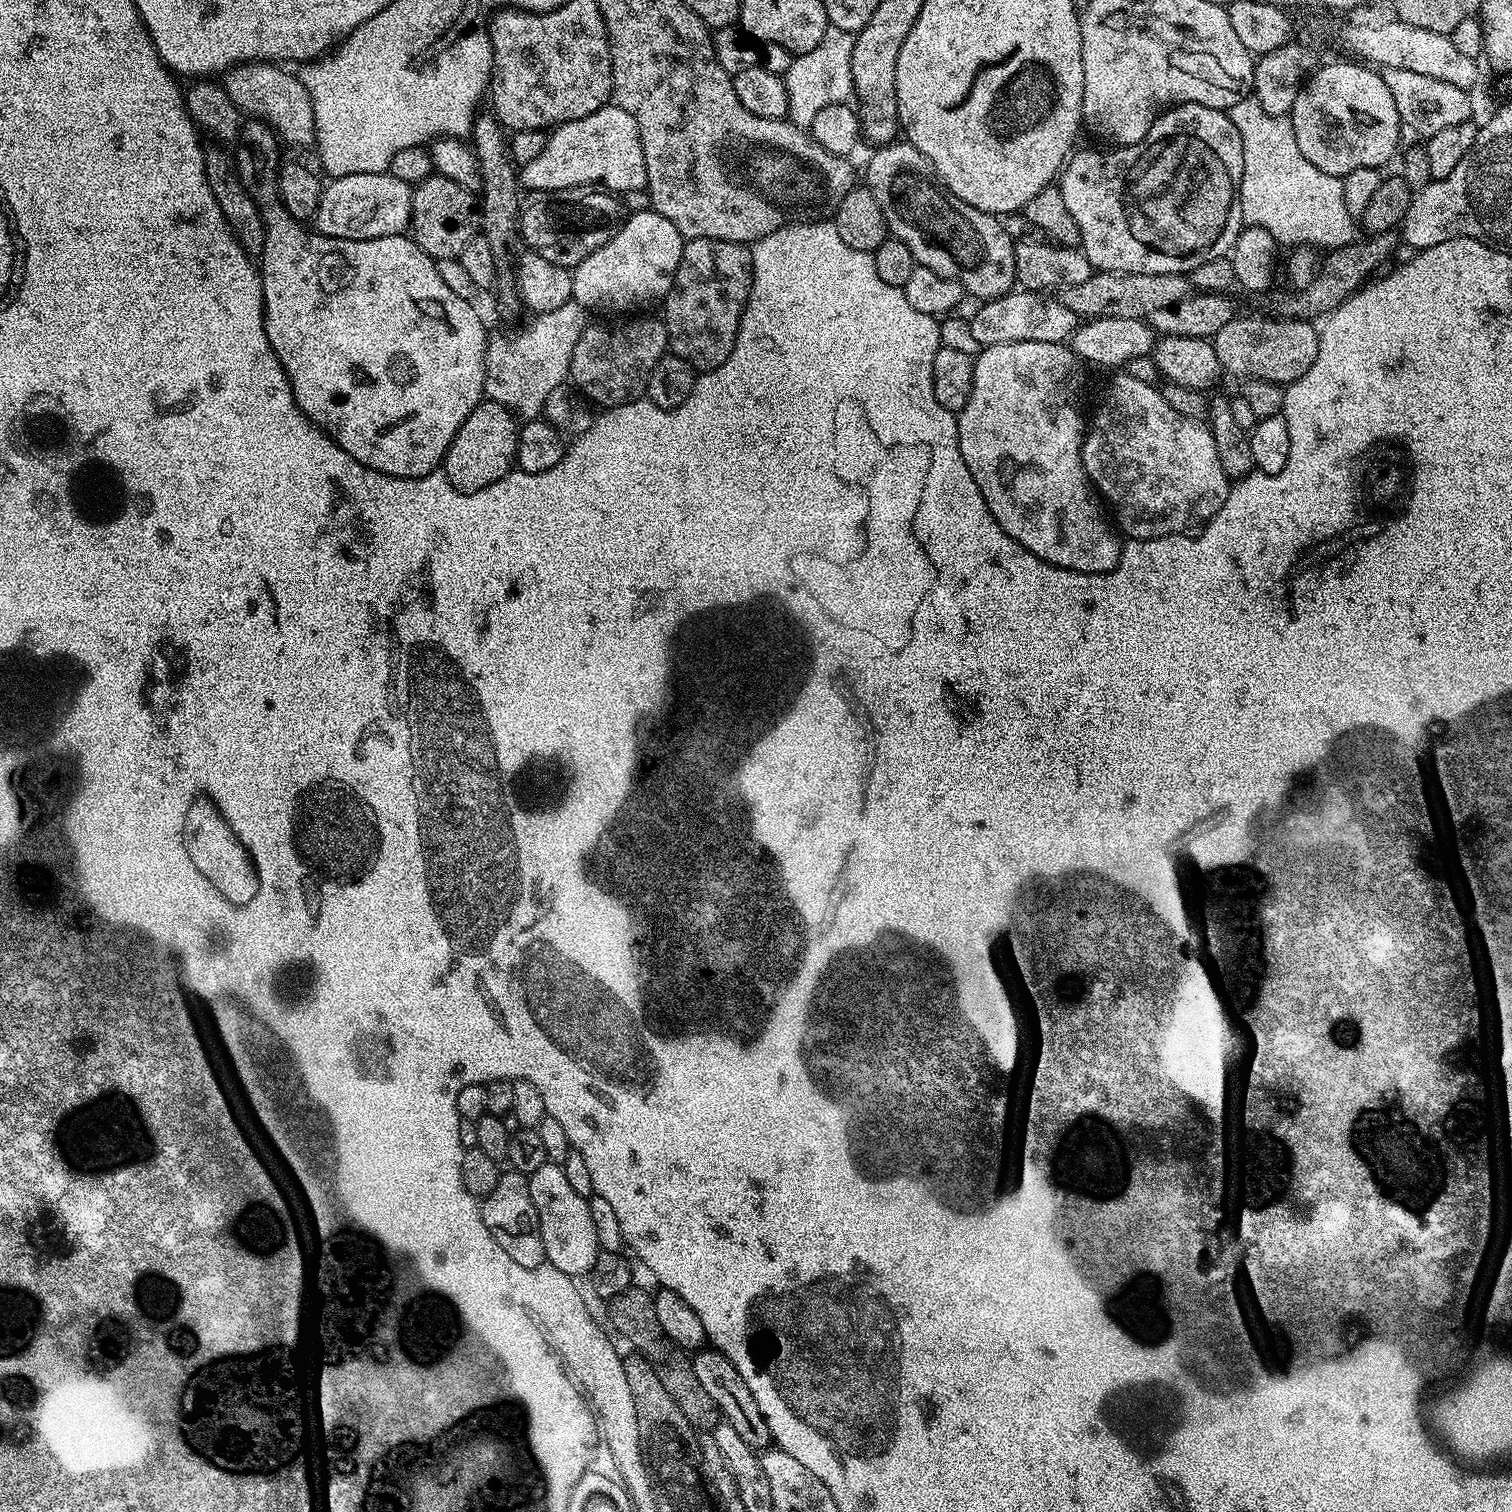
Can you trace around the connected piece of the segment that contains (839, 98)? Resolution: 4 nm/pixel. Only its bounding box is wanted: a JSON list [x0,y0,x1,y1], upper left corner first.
[784,27,855,130]

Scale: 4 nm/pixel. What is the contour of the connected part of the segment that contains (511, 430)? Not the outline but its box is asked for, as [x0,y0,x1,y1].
[442,400,517,492]

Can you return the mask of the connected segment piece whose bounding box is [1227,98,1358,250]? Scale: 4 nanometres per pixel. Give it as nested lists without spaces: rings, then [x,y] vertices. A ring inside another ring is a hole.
[[[1255,98],[1238,102],[1227,109],[1227,113],[1234,126],[1238,126],[1242,138],[1244,169],[1240,209],[1244,224],[1264,227],[1280,246],[1315,246],[1320,250],[1331,250],[1353,243],[1357,239],[1358,224],[1350,210],[1346,210],[1342,179],[1318,170],[1318,166],[1298,150],[1291,119],[1266,114]]]

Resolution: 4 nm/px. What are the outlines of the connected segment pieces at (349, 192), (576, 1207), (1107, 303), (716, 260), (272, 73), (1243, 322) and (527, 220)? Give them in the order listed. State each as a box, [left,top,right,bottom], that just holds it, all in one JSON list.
[[314,171,412,239],[528,1162,602,1278],[1058,271,1194,320],[662,240,752,373],[222,62,316,149],[1211,315,1320,386],[520,186,622,270]]

